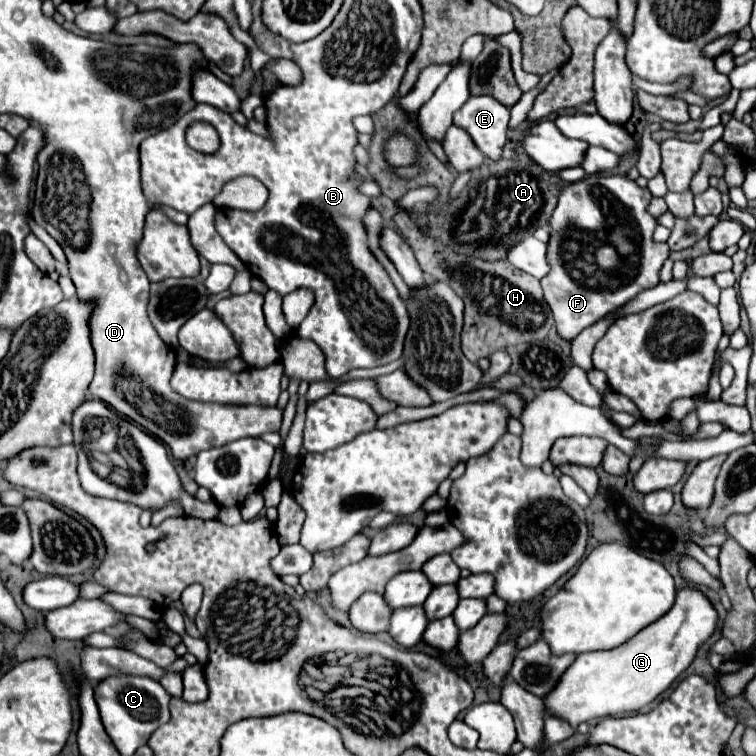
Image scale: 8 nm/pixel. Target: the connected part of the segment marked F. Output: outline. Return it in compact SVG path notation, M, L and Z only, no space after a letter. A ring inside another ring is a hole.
M591 174L561 190L559 204L547 220L549 274L541 278L545 300L551 306L561 338L573 340L581 330L619 308L619 304L659 284L661 266L671 250L665 242L653 240L657 220L647 212L651 198L649 188L641 188L629 176ZM627 240L633 240L633 250L627 250ZM619 252L635 260L623 260Z

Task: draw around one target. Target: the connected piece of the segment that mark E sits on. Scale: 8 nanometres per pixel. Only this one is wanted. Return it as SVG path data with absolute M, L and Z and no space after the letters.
M471 96L453 116L453 124L463 128L475 146L489 160L499 160L507 142L509 110L493 96Z

